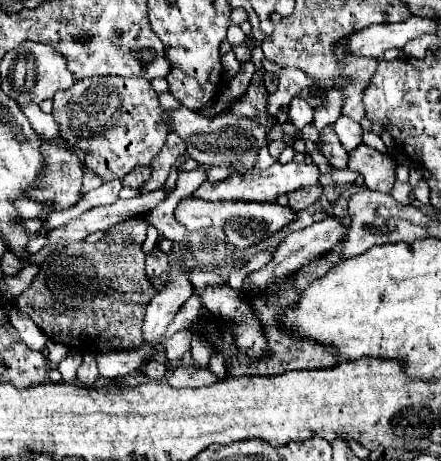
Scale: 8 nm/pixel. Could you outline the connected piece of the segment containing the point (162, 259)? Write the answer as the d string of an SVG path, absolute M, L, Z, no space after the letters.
M155 249L153 253L147 255L145 271L147 271L147 277L149 277L149 279L157 279L157 277L161 277L161 275L167 271L167 267L169 267L169 259L167 259L167 255L165 255L163 251Z

